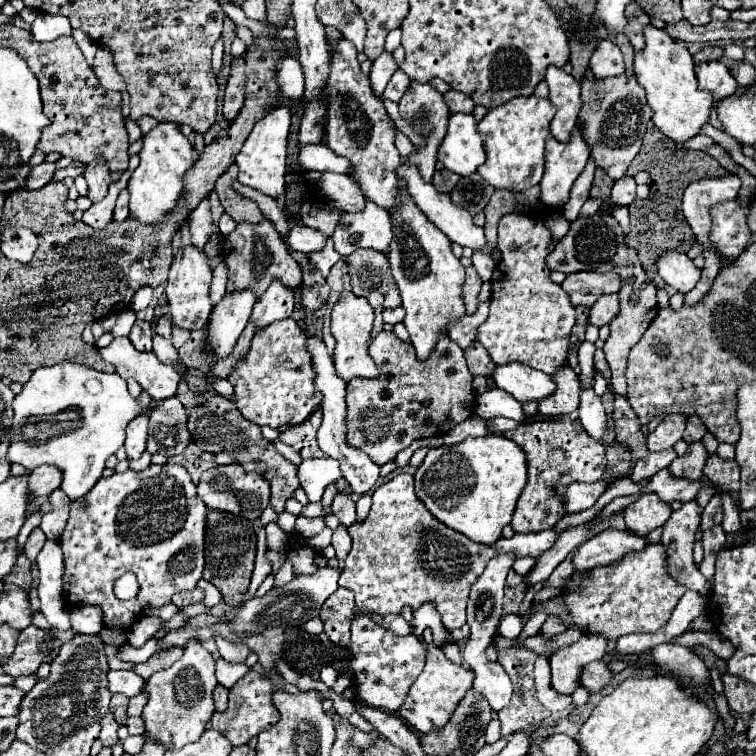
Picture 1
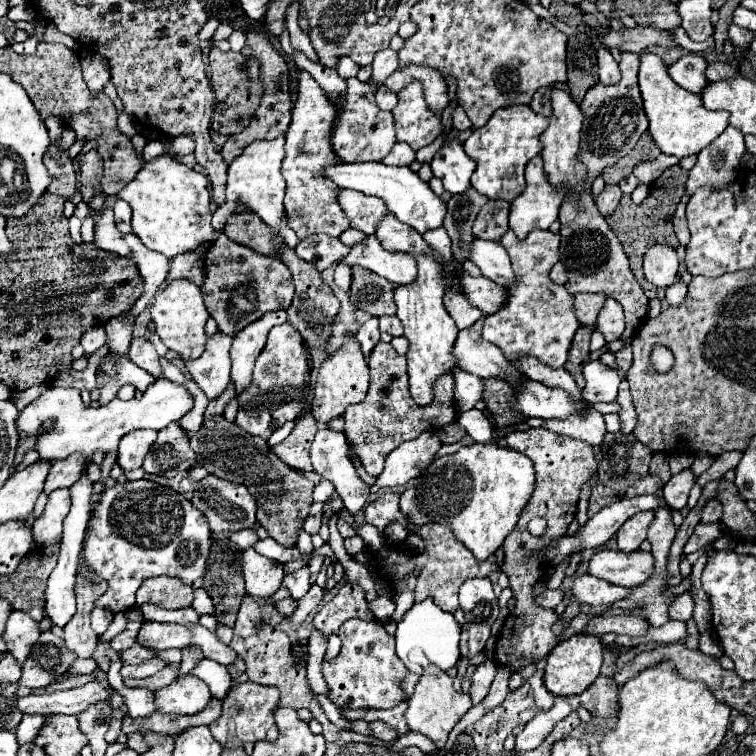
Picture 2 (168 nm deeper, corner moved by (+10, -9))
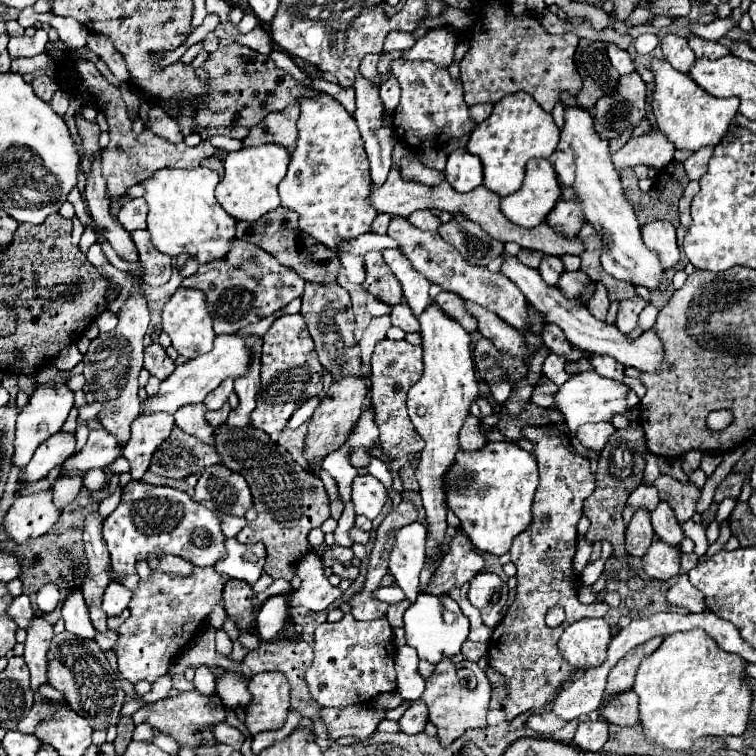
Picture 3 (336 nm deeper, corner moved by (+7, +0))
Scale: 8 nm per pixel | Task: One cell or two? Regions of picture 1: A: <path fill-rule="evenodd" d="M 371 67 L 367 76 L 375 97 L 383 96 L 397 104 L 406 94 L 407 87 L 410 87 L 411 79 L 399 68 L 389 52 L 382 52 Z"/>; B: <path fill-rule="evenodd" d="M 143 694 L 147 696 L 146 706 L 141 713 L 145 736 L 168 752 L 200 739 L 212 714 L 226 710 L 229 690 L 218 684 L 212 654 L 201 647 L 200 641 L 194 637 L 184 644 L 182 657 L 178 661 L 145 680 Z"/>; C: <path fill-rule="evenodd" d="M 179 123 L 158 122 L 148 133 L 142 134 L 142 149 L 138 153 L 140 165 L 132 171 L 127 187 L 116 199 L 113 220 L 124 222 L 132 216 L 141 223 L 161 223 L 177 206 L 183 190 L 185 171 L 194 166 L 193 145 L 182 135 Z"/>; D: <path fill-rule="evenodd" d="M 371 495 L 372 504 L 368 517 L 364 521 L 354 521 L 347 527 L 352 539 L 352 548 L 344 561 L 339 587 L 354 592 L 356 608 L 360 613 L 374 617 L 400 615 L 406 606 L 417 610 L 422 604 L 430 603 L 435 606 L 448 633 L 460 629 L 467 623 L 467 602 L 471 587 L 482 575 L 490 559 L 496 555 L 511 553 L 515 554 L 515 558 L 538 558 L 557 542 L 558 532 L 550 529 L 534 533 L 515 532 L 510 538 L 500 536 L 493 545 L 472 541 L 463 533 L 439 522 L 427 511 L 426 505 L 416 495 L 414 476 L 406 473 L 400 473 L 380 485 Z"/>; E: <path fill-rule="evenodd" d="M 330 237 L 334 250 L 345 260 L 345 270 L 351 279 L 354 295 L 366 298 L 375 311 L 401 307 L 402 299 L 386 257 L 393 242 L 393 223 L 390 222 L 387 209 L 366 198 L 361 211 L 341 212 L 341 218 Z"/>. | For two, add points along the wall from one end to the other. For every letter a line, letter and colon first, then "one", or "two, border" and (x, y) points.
A: two, border (399, 68), (389, 78), (383, 90), (383, 95)
B: two, border (219, 684), (212, 694), (216, 710)
C: two, border (125, 187), (128, 194), (130, 215)
D: one
E: two, border (385, 254), (373, 248), (363, 248), (356, 249), (343, 258)

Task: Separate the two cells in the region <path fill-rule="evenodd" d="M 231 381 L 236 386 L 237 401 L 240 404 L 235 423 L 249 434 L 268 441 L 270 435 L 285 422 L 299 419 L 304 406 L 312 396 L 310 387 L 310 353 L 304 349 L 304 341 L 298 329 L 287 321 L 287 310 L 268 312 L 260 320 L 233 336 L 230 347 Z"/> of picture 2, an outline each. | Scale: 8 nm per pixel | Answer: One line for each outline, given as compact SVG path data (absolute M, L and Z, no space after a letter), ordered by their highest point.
M287 310L268 312L260 320L233 336L229 355L231 357L231 381L236 386L236 395L252 384L253 369L257 356L266 345L268 333L275 326L287 322Z
M288 321L272 328L264 349L257 356L252 384L237 395L240 404L235 420L237 426L268 441L270 435L285 422L299 419L312 396L310 374L310 353L304 349L304 341L298 329L293 328Z

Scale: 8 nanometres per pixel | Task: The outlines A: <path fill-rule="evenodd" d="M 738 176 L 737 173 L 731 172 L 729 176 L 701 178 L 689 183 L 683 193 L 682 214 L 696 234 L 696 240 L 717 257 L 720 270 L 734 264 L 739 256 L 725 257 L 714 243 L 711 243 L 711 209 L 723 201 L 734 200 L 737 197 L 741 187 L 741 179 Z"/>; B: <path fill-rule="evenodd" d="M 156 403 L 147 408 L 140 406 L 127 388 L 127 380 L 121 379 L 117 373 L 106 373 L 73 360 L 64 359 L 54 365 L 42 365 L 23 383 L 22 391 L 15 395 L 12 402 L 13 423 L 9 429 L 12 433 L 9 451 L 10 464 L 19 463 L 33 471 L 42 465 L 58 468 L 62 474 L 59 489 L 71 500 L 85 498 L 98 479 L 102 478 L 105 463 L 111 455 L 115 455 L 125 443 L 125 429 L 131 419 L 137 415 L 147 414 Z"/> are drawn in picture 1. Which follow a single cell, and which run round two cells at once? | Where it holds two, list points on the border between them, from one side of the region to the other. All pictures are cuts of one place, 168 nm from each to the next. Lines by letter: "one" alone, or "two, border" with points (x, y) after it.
A: one
B: one

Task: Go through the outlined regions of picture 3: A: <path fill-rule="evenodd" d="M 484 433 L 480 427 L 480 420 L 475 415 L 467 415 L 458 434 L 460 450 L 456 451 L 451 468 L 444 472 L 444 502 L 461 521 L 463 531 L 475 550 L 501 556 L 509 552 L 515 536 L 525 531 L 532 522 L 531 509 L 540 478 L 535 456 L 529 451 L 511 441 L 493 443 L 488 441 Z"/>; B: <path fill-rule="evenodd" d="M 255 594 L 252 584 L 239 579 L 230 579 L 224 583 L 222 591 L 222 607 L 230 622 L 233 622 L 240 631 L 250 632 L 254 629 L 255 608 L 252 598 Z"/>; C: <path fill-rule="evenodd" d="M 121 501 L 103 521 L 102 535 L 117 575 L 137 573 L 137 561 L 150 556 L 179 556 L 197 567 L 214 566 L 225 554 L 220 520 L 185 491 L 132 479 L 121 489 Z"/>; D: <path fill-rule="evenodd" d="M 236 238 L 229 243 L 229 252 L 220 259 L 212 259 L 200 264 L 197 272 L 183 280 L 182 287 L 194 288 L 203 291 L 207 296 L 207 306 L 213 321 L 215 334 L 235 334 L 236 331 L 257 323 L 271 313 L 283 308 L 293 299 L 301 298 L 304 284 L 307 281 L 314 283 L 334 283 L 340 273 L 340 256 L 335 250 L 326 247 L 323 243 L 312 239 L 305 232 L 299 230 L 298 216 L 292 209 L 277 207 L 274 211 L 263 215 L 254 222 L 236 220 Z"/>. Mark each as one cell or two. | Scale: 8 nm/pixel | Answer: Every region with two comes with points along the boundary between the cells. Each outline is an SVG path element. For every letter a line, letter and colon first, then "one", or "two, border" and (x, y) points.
A: two, border (488, 441), (475, 450), (460, 450)
B: one
C: one
D: two, border (236, 238), (247, 240), (262, 248), (278, 262), (293, 269), (305, 282)

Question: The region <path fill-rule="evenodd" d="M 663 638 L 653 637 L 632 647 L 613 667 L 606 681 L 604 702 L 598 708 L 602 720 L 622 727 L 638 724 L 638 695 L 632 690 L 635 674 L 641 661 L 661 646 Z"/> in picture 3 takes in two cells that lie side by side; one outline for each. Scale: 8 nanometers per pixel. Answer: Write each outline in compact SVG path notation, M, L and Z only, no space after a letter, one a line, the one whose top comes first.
M663 636L653 637L632 647L624 657L617 662L613 670L609 673L606 681L604 700L621 691L627 691L633 688L635 674L637 674L639 664L645 657L652 655L653 652L661 646Z
M632 689L610 695L598 708L602 720L622 727L639 722L638 695Z

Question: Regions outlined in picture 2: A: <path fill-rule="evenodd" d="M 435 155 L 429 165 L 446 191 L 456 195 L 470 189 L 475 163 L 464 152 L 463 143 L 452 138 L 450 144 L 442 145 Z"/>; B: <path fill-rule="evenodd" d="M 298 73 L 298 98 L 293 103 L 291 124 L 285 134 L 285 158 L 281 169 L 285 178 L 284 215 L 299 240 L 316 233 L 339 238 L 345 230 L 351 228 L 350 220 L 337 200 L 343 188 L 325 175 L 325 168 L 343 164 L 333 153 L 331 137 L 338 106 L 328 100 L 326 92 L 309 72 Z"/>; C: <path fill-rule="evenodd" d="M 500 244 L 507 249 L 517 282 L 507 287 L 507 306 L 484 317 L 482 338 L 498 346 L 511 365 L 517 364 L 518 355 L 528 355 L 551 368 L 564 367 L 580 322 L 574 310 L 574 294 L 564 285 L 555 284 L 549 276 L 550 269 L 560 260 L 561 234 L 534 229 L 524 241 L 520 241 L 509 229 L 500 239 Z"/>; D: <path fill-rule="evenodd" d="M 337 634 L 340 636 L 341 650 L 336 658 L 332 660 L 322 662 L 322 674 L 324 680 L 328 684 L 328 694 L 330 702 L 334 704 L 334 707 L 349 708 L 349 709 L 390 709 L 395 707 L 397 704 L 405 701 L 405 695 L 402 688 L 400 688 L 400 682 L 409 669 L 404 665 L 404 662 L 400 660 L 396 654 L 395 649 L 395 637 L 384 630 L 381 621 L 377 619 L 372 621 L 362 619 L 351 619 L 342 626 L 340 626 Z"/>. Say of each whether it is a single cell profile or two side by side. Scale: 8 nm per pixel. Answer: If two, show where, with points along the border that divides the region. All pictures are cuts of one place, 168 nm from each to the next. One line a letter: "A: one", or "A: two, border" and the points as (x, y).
A: one
B: one
C: one
D: one

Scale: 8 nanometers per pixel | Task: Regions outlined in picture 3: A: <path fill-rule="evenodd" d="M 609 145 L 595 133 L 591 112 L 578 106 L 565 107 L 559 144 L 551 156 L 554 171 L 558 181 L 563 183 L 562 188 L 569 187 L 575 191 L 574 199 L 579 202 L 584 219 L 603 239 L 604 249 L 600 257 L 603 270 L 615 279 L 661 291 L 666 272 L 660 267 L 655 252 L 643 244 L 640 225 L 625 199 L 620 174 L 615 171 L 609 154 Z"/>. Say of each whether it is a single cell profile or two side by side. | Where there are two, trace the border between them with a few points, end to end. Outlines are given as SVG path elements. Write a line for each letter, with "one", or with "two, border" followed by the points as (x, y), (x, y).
A: one

